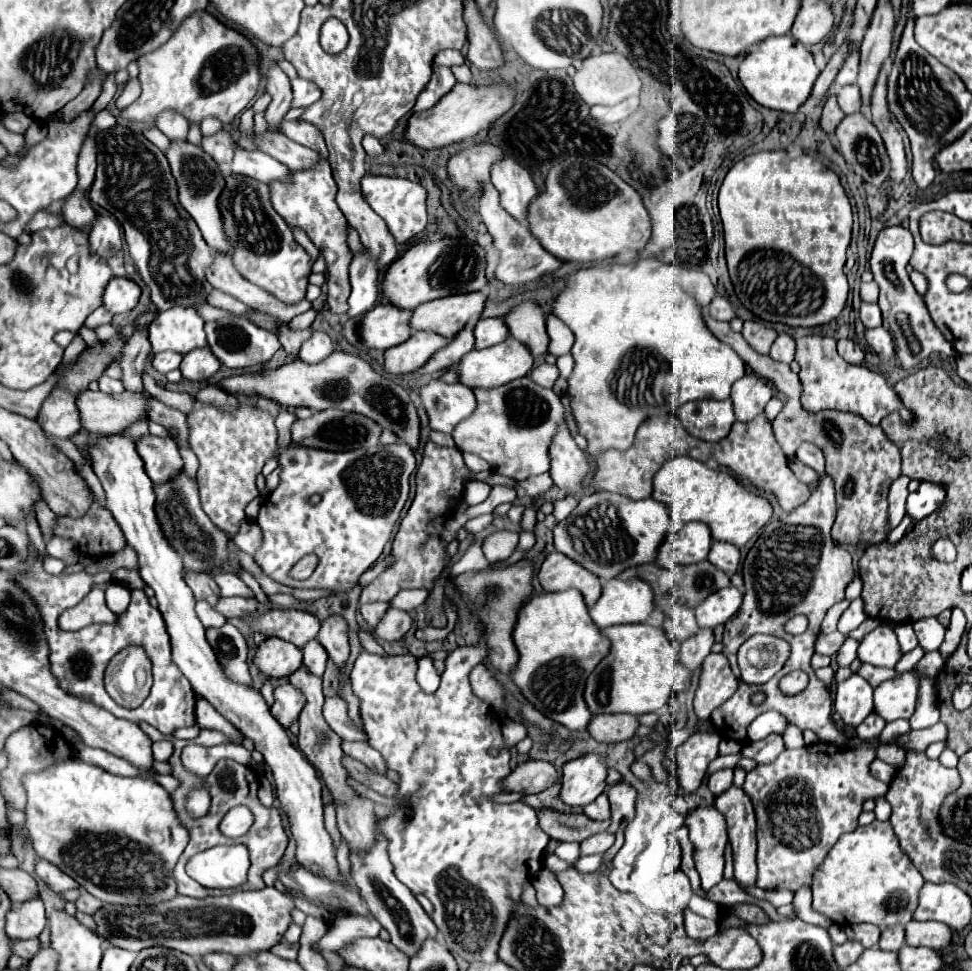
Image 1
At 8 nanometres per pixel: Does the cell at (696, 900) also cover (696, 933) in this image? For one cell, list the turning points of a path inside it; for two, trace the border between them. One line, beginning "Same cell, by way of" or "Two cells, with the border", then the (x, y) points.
Two cells, with the border (688, 908), (691, 909), (691, 911), (697, 913), (697, 915), (701, 915), (701, 917), (708, 917), (709, 919), (719, 921)

